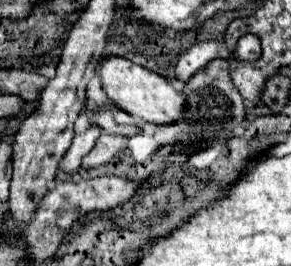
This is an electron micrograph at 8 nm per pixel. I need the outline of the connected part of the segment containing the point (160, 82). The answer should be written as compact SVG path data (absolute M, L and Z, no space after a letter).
M119 56L101 58L99 62L99 78L103 84L103 90L109 94L109 98L127 114L141 118L145 122L153 124L173 124L185 118L185 94L175 90L171 82L139 64L133 64Z

